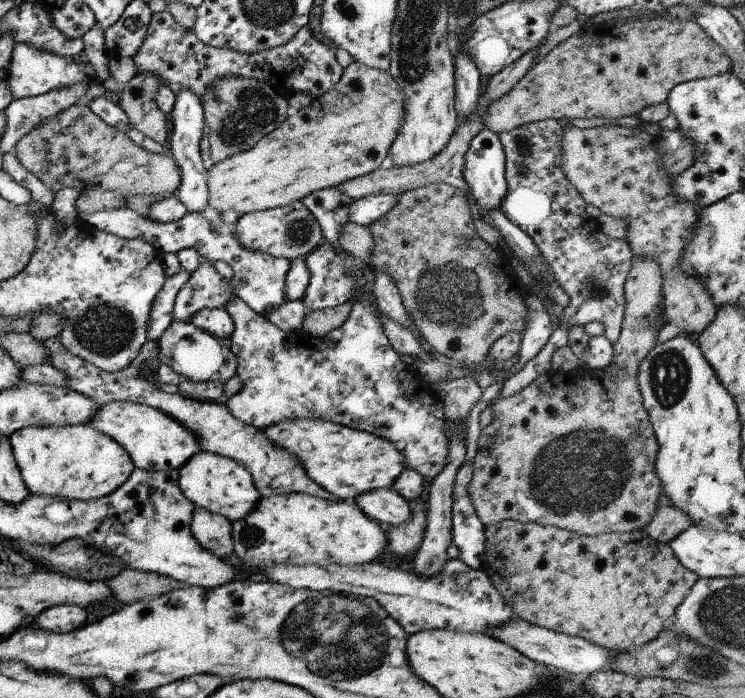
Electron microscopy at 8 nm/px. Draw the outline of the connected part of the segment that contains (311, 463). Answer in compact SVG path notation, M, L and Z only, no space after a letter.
M303 418L282 419L280 422L267 426L263 429L263 433L270 442L295 455L302 463L307 476L340 501L352 501L358 498L359 494L371 490L392 488L397 476L406 468L403 454L389 440L332 421Z

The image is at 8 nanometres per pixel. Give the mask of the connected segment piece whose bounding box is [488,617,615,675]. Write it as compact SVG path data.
M514 618L512 622L506 622L494 630L490 630L488 635L496 638L500 642L506 642L508 646L516 648L518 652L524 654L529 660L545 665L553 670L561 670L570 674L593 674L596 671L611 666L614 662L614 650L608 650L604 646L592 644L584 638L566 635L565 633L556 633L552 630L540 627L523 619Z

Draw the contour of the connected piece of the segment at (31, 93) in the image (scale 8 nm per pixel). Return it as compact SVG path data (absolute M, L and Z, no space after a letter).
M27 44L16 45L11 55L9 72L5 81L15 99L35 97L49 90L56 90L76 83L86 83L88 88L91 82L101 82L96 78L96 73L89 62L75 61L73 57L63 57L48 51L32 49Z

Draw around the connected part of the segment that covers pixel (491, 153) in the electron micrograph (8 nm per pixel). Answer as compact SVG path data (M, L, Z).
M486 128L482 129L469 144L465 154L463 177L467 188L474 198L476 211L487 213L499 210L502 199L506 196L507 180L505 177L505 152L499 136Z

